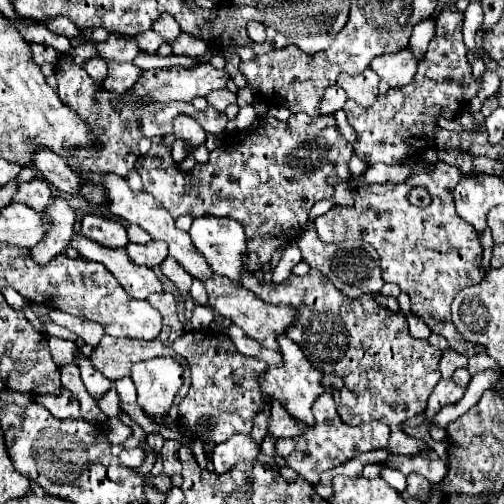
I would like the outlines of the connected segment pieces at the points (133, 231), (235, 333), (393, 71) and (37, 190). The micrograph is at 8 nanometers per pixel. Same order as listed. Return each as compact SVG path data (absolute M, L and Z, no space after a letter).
M128 225L128 241L130 243L148 243L150 241L150 235L142 229L142 227L136 227L136 225Z
M228 325L228 327L226 327L226 333L228 333L228 337L234 341L234 345L238 347L240 353L252 355L252 357L258 357L258 359L260 359L260 349L262 349L262 345L256 343L254 339L250 339L248 335L244 335L244 331L240 331L240 327Z
M404 49L400 53L382 55L380 59L374 59L370 69L374 69L380 75L380 79L384 79L390 87L402 87L416 73L416 65L418 63L412 57L410 49Z
M32 179L28 183L20 183L14 199L42 213L52 203L52 189L48 187L48 183L44 183L44 179Z

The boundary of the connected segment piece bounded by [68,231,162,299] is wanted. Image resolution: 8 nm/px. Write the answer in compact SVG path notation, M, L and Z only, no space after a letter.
M74 231L68 247L76 249L82 257L86 257L90 261L102 263L118 279L118 283L124 287L124 291L134 299L146 299L150 293L162 291L162 283L158 281L156 273L148 267L134 265L128 259L126 249L104 247L104 245L84 237L78 231Z

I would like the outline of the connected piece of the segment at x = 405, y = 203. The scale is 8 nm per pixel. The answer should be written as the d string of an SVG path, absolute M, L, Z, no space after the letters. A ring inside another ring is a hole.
M436 161L426 169L416 171L404 183L372 183L354 187L354 205L334 205L328 213L314 219L318 237L324 243L336 243L346 239L362 239L376 247L380 255L382 279L396 283L412 301L412 313L418 315L432 333L446 337L450 349L464 357L486 353L486 347L466 341L454 327L450 317L450 303L464 287L472 287L484 279L480 267L482 247L474 227L464 221L454 209L452 191L462 179L462 171L444 161ZM414 187L422 187L430 193L432 203L428 207L414 207L408 193Z

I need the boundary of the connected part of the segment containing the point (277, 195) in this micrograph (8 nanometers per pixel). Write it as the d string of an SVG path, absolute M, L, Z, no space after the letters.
M296 113L290 115L288 121L264 117L244 131L228 133L220 147L210 153L208 163L194 165L190 179L184 179L172 161L170 149L164 145L152 145L146 155L138 157L136 171L142 177L142 187L152 193L174 219L188 213L192 217L214 215L240 221L246 229L248 267L256 271L256 267L266 265L276 249L288 241L288 229L306 225L308 211L314 203L334 195L334 187L328 181L348 179L352 147L320 143L320 133L332 127L336 127L334 115L310 117Z

